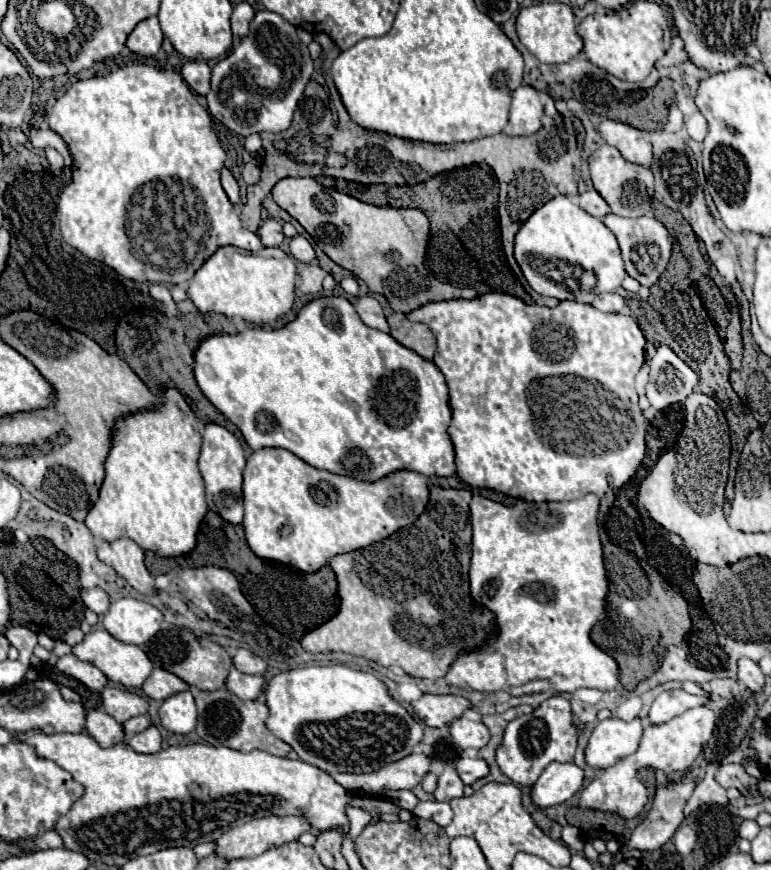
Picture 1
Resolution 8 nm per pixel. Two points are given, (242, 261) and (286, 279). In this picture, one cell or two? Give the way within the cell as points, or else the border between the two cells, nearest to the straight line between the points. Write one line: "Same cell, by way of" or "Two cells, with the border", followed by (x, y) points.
Same cell, by way of (260, 277)

